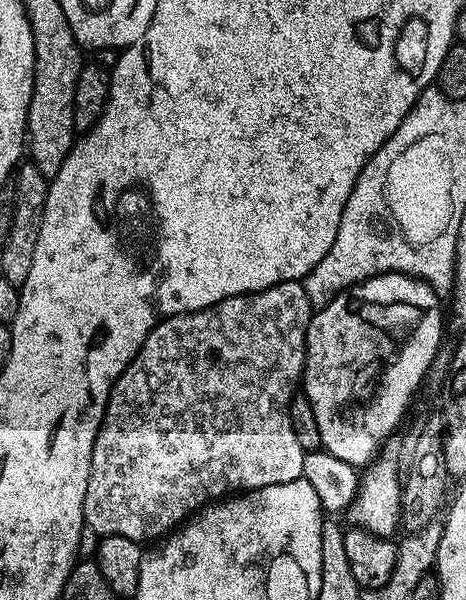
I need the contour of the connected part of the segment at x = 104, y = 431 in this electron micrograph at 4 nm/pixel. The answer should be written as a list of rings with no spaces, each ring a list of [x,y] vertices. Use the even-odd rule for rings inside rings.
[[[302,281],[282,282],[256,294],[233,296],[204,310],[192,314],[174,314],[171,318],[165,318],[157,323],[149,332],[145,344],[141,344],[137,356],[111,387],[107,411],[97,432],[97,440],[93,444],[89,484],[85,488],[83,520],[86,529],[92,530],[96,536],[116,534],[143,544],[146,543],[146,538],[162,539],[184,520],[190,519],[204,506],[216,500],[226,499],[236,492],[265,488],[269,484],[289,484],[289,480],[302,478],[305,452],[301,444],[297,444],[297,436],[293,433],[289,408],[303,377],[303,366],[307,363],[307,329],[311,323],[312,313],[313,307]]]

